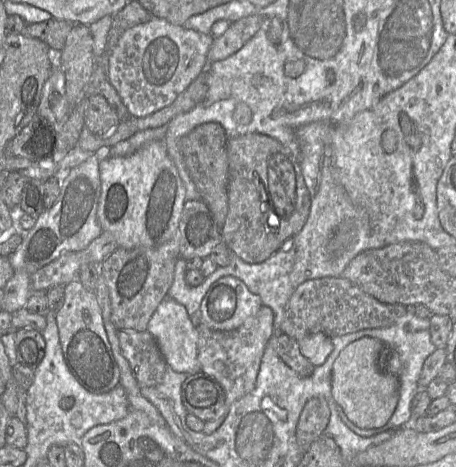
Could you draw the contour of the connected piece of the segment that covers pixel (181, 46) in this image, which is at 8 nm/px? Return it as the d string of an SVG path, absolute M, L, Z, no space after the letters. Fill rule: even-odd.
M152 16L147 22L135 25L127 29L119 38L116 46L107 57L107 79L119 94L122 102L126 106L130 116L146 117L162 108L172 104L175 99L189 86L189 84L198 76L199 73L206 70L208 66L208 51L214 41L211 33L205 34L192 29L185 28L183 25L175 25L165 19Z

